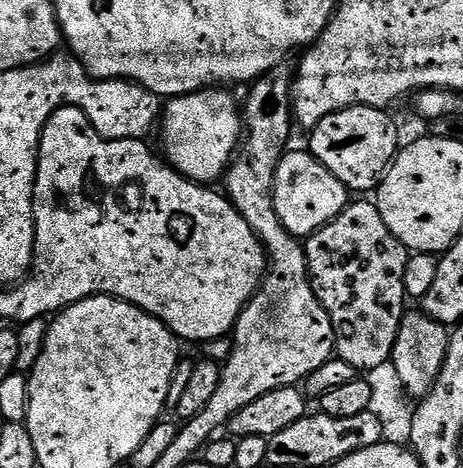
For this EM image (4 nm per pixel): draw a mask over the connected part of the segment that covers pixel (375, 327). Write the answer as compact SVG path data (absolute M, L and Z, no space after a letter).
M352 201L332 222L306 239L307 276L317 300L325 308L335 333L335 354L357 372L386 367L391 360L393 344L397 340L399 326L403 323L405 307L409 302L405 292L405 264L409 257L406 246L402 246L389 232L378 205L371 202Z

